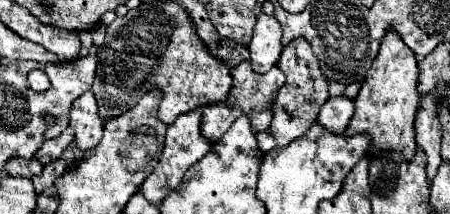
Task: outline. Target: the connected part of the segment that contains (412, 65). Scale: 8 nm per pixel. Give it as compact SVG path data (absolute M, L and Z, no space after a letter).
M393 30L387 32L387 36L381 42L381 50L367 72L365 82L361 84L359 96L355 98L355 114L345 130L347 136L355 136L365 132L371 138L371 148L367 150L367 156L377 156L385 152L401 152L407 162L417 152L415 146L415 114L419 110L419 92L417 92L417 58L411 54L411 50L403 44L401 38Z

